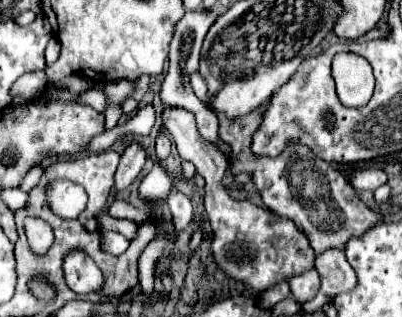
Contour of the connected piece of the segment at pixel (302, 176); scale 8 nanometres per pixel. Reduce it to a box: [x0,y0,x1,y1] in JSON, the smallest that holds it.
[217,109,381,253]

